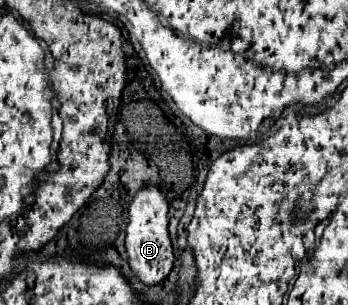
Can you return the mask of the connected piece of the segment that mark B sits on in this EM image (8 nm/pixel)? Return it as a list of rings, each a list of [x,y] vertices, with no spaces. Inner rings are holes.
[[[146,182],[132,198],[128,206],[128,226],[126,226],[126,250],[128,262],[138,280],[148,286],[162,282],[174,264],[172,242],[168,236],[168,198],[160,190],[160,186]]]

